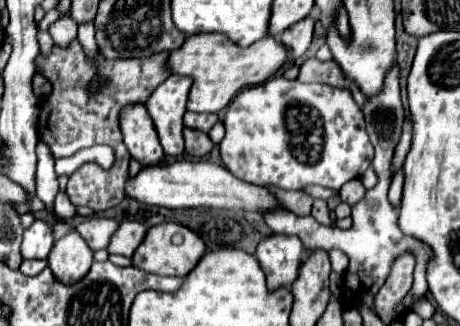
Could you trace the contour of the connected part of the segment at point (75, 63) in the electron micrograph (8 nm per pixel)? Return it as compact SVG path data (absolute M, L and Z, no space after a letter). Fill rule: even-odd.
M78 38L66 46L66 50L58 50L54 46L50 54L38 54L38 74L42 74L52 84L52 92L46 98L46 106L40 110L38 118L38 138L48 144L54 158L64 158L76 154L80 148L88 148L94 144L108 144L114 148L116 160L110 168L110 194L94 194L94 196L68 196L74 206L92 206L96 212L114 208L124 200L124 186L128 178L130 154L122 142L120 132L120 110L130 104L144 104L148 96L160 86L168 76L166 68L168 54L152 54L150 58L118 58L108 60L98 52L94 60L88 60ZM100 76L100 88L96 92L88 92L88 84Z

